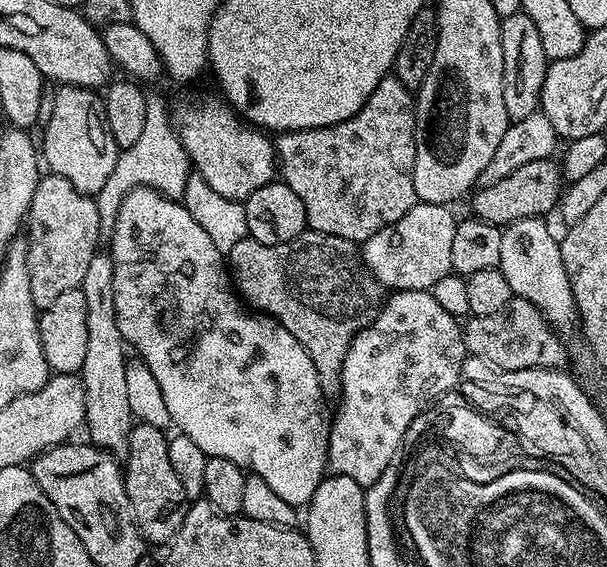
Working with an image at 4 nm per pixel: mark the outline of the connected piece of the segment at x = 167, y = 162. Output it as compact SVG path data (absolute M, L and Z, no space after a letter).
M151 93L146 104L146 123L141 137L128 148L117 153L113 173L106 178L102 190L94 199L98 206L99 234L101 241L109 241L113 232L113 224L117 220L117 212L125 197L138 187L153 188L171 200L181 201L186 190L186 182L192 175L191 160L181 144L179 133L173 126L170 114L158 94Z

